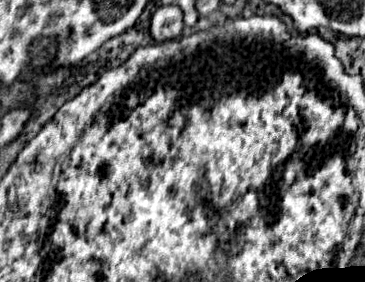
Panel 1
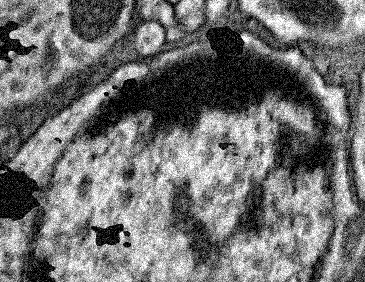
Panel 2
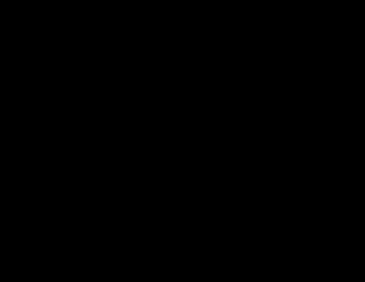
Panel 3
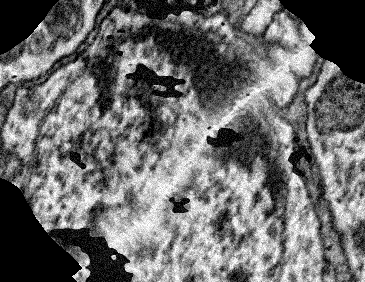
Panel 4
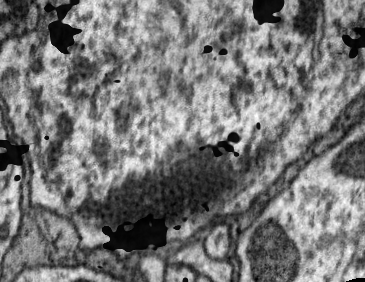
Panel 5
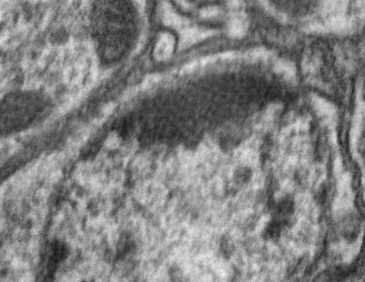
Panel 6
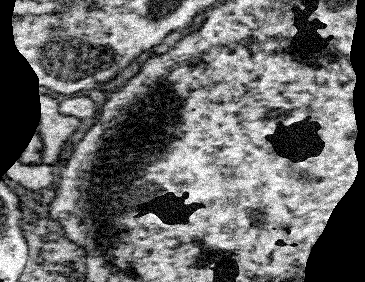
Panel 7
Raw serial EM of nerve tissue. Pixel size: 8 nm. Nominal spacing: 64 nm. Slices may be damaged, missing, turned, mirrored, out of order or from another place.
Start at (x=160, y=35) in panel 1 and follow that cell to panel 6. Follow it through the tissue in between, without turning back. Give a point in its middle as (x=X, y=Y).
(x=165, y=43)

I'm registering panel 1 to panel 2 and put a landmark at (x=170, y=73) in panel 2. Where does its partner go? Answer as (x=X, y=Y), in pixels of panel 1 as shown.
(x=189, y=58)

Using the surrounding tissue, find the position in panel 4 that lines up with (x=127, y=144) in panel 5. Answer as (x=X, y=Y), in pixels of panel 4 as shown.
(x=165, y=111)

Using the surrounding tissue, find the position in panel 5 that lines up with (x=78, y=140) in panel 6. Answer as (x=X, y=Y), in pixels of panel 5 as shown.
(x=290, y=138)

